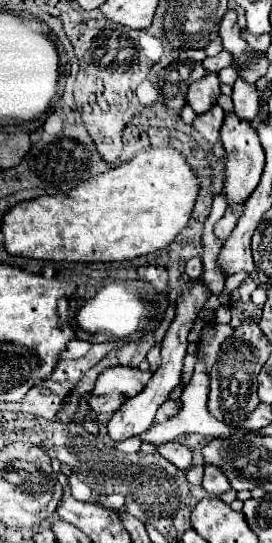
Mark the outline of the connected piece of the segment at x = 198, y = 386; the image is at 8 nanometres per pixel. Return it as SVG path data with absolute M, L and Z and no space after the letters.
M197 360L195 362L195 372L189 380L189 384L185 386L183 394L181 394L181 402L183 402L183 408L177 416L169 418L167 422L161 422L161 424L155 424L153 428L149 428L147 432L129 438L122 442L115 442L114 448L124 453L137 453L140 450L142 440L153 444L153 446L161 446L161 444L167 444L167 442L173 442L177 440L177 436L181 434L189 434L189 432L195 432L195 434L203 434L203 436L223 436L223 438L229 438L231 432L241 432L245 434L247 430L231 430L231 426L223 424L223 422L217 422L209 410L207 410L207 394L209 394L209 374L205 372L205 360Z

